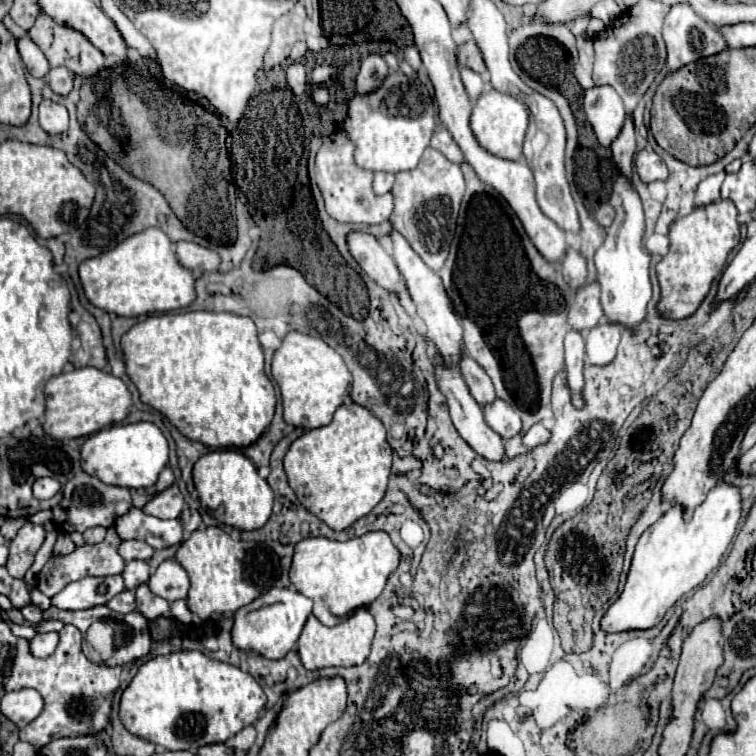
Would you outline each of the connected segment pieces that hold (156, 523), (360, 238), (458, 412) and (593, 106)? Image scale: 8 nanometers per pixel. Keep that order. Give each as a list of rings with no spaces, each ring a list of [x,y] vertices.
[[[132,507],[120,521],[116,521],[116,533],[120,539],[138,539],[146,541],[154,549],[164,549],[180,545],[184,541],[184,529],[178,519],[158,519],[146,515],[142,509]]]
[[[350,233],[348,235],[348,247],[358,265],[384,289],[388,291],[400,291],[402,281],[398,275],[398,269],[390,255],[384,251],[382,243],[368,235],[368,233]]]
[[[436,357],[436,379],[438,379],[438,385],[440,385],[440,391],[446,395],[448,399],[448,407],[450,407],[450,417],[452,417],[452,423],[456,427],[456,431],[460,433],[460,437],[478,453],[482,455],[484,459],[488,461],[506,461],[506,447],[502,443],[502,437],[498,433],[494,433],[486,419],[484,419],[484,413],[482,413],[482,407],[474,401],[474,397],[468,393],[468,387],[464,385],[464,379],[460,375],[458,369],[446,369],[440,361],[440,357]]]
[[[612,87],[588,89],[582,107],[600,145],[610,147],[626,121],[626,111],[618,93]]]

